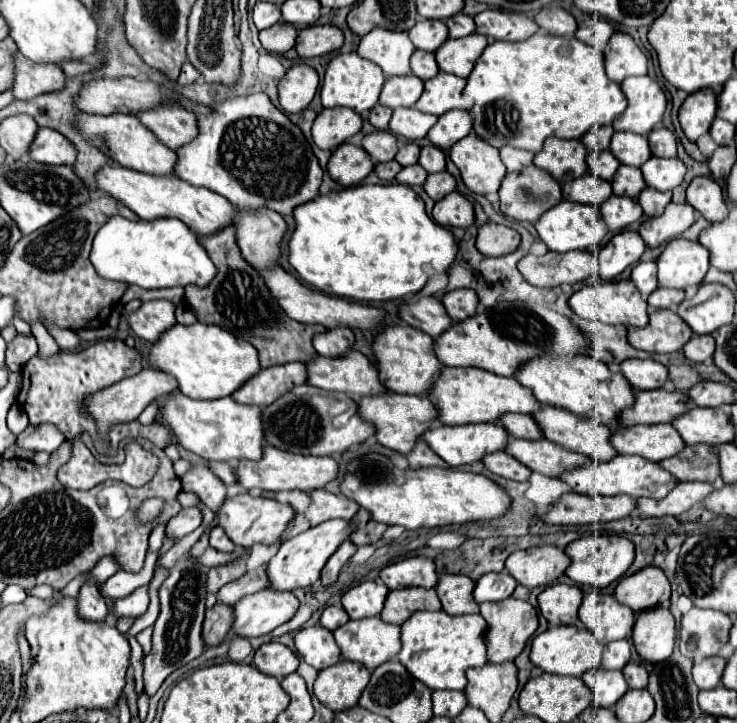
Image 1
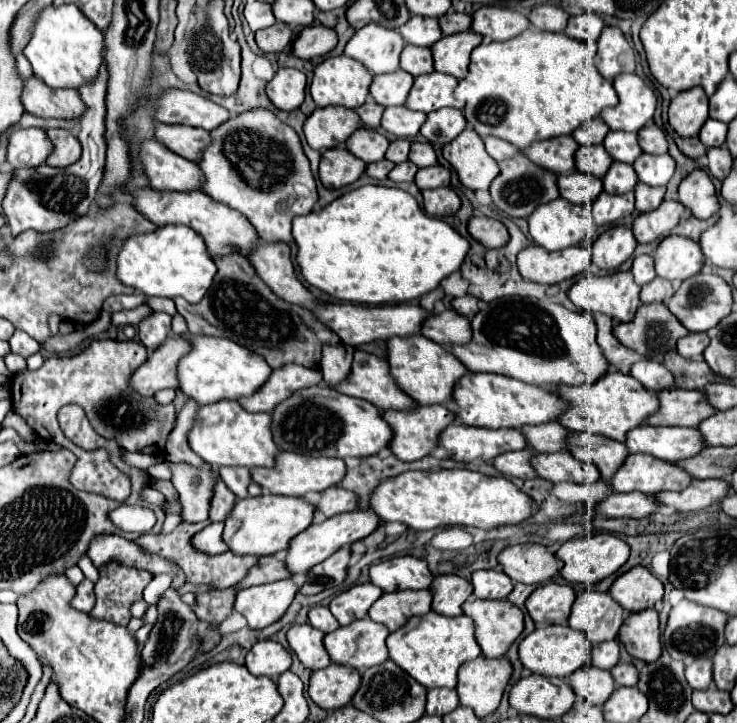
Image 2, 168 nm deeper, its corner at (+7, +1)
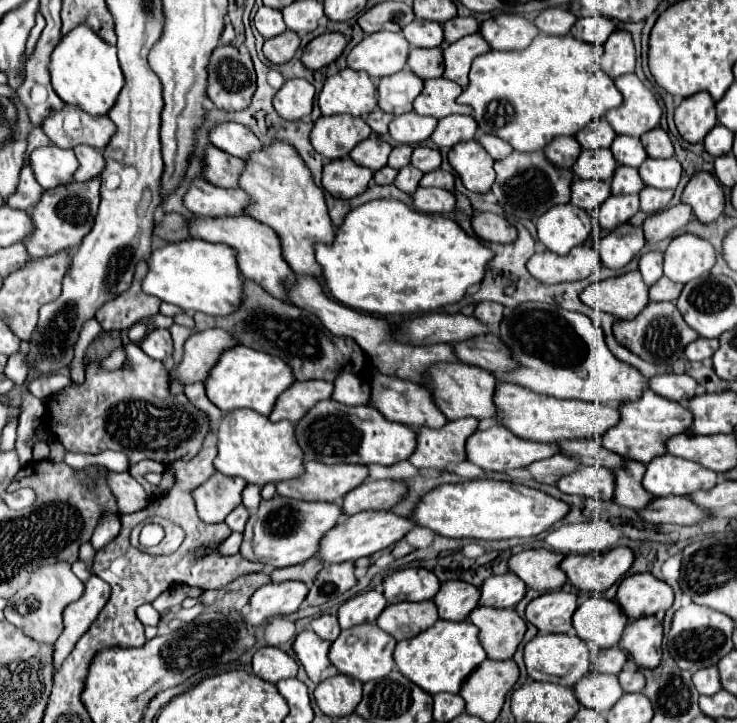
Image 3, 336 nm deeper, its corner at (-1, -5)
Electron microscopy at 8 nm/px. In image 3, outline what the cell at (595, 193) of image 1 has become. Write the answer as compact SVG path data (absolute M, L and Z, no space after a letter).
M577 179L571 185L571 203L581 207L581 209L593 211L607 197L611 197L611 185L605 183L605 181L583 181L583 179Z

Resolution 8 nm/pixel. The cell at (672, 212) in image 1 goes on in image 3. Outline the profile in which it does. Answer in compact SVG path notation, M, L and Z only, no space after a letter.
M679 203L675 207L669 207L665 211L659 211L655 215L649 215L643 223L643 231L645 231L645 239L649 243L659 243L667 237L677 235L691 219L693 211L689 205Z

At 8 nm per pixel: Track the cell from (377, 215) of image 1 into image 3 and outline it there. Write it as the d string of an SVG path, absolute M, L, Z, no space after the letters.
M375 199L345 215L333 243L315 243L315 257L323 269L327 289L339 303L373 315L415 315L459 301L471 285L483 279L485 265L493 257L493 251L443 215L421 213L399 199Z

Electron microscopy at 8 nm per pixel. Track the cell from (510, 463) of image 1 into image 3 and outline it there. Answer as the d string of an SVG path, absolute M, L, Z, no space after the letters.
M553 455L549 459L543 459L543 461L535 461L531 465L527 465L527 471L531 473L531 477L539 483L557 483L563 475L575 471L579 467L579 461L577 459L571 459L567 455Z

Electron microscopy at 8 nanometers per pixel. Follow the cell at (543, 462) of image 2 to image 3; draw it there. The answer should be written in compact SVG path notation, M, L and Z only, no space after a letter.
M581 465L573 473L563 475L557 481L557 487L563 493L573 493L573 495L583 495L583 497L605 501L605 499L613 499L615 475L607 467Z

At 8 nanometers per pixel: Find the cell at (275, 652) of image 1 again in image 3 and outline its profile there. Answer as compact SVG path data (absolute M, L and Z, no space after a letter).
M261 647L253 655L253 673L269 683L297 675L297 661L277 647Z

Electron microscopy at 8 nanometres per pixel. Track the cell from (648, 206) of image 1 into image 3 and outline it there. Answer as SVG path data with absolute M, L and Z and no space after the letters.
M643 187L641 189L641 211L647 215L653 215L657 211L663 211L669 207L669 201L673 199L671 189L655 189L655 187Z

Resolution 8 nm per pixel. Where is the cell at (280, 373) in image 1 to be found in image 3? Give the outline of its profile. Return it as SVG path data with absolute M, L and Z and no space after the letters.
M295 381L287 391L283 391L269 415L271 421L299 421L317 401L329 399L333 393L333 383L329 381Z

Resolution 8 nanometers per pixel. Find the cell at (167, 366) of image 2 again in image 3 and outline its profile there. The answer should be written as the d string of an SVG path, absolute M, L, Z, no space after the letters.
M207 329L193 333L185 341L183 357L171 373L171 381L179 381L181 385L203 381L209 369L217 363L219 355L233 345L233 337L223 329Z

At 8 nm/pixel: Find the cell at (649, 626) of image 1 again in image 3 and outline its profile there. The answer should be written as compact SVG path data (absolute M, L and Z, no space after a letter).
M641 617L627 625L619 647L637 663L637 667L655 669L661 661L663 625L655 617Z

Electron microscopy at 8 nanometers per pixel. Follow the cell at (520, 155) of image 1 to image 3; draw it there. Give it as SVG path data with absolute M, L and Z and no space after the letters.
M483 135L479 141L481 141L481 145L487 149L487 153L489 153L495 161L505 159L505 157L511 155L511 151L513 151L513 147L511 147L507 141L503 141L503 139L495 137L495 135Z

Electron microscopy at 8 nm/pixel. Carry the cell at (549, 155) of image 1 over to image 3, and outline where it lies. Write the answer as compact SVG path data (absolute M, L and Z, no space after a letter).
M557 137L553 143L545 147L545 155L555 167L569 167L569 169L573 167L581 151L583 147L575 137Z

